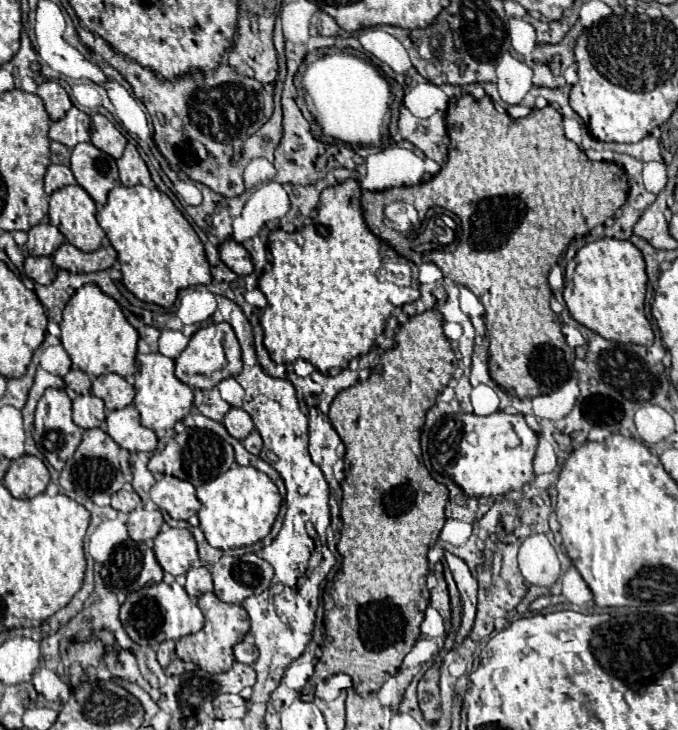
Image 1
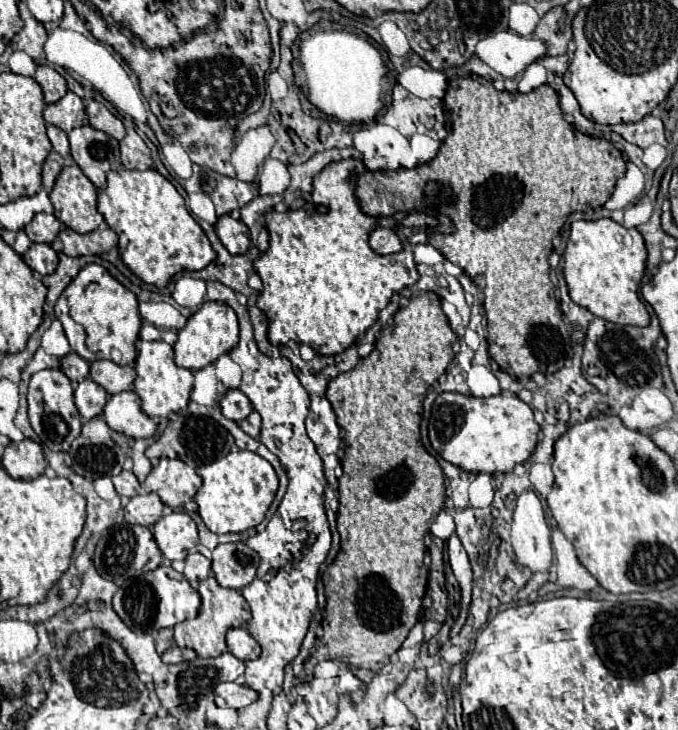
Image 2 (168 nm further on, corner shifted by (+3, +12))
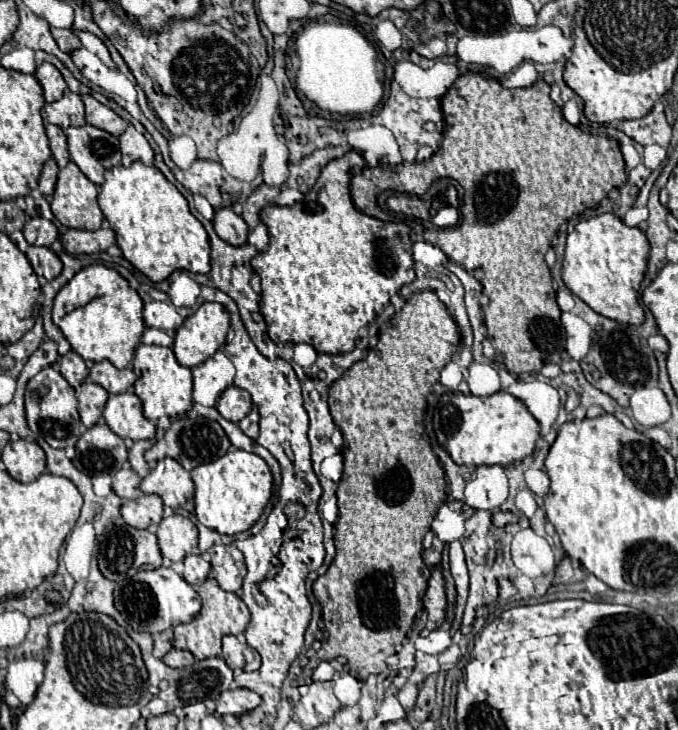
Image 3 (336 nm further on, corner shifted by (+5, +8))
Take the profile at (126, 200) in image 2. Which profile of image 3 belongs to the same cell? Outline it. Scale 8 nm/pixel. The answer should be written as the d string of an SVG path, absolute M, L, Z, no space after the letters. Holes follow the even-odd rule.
M135 162L129 168L109 168L99 192L99 208L115 230L117 246L123 256L153 282L163 282L175 270L199 274L211 270L211 246L203 224L189 212L185 196L161 174L157 166Z

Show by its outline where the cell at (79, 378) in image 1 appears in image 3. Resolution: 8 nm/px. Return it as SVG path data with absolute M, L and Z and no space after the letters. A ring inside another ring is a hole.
M69 350L65 356L59 356L57 358L57 366L59 366L59 372L65 376L65 380L73 388L77 388L89 374L89 368L87 368L85 360L73 350Z

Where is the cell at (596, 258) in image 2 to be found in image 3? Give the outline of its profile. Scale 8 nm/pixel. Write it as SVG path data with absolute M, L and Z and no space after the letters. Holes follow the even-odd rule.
M599 214L581 220L567 236L561 276L565 286L597 314L621 324L643 324L645 312L639 304L639 290L647 270L649 240L641 228L629 228L615 214Z

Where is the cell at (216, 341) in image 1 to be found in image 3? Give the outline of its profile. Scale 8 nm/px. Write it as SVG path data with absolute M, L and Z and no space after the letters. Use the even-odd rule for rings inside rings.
M207 302L197 308L175 334L175 356L179 364L193 368L211 358L227 338L229 316L217 302Z

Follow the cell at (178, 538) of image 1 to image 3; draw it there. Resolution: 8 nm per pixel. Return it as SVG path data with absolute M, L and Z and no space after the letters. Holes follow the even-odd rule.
M173 514L159 522L157 538L162 557L171 560L171 569L182 577L180 574L182 567L179 567L179 562L182 563L183 558L195 550L197 526L189 518Z

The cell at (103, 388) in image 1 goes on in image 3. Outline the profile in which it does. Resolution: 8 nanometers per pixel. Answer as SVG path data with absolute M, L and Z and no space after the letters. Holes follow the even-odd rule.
M99 362L99 364L93 364L91 370L89 370L89 378L103 386L109 394L121 394L121 392L127 392L129 388L133 388L137 376L133 374L131 368L115 368L111 362Z

